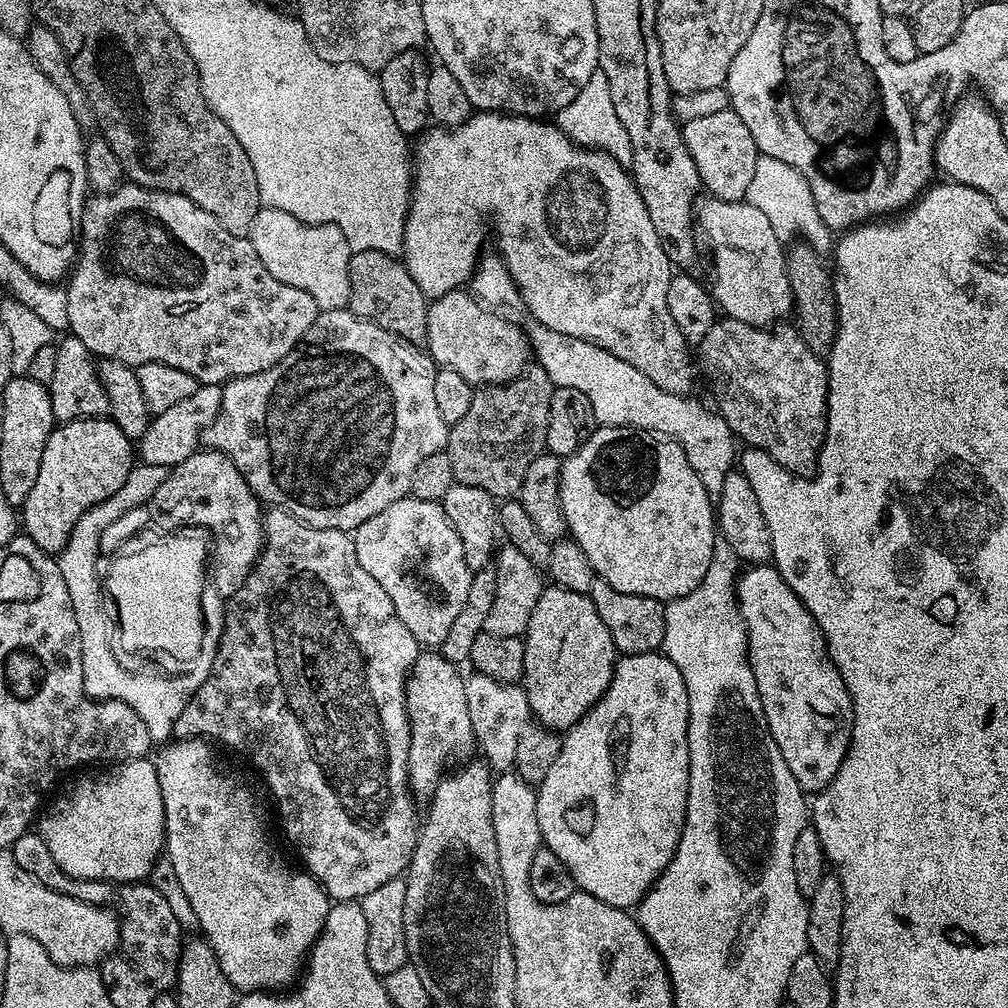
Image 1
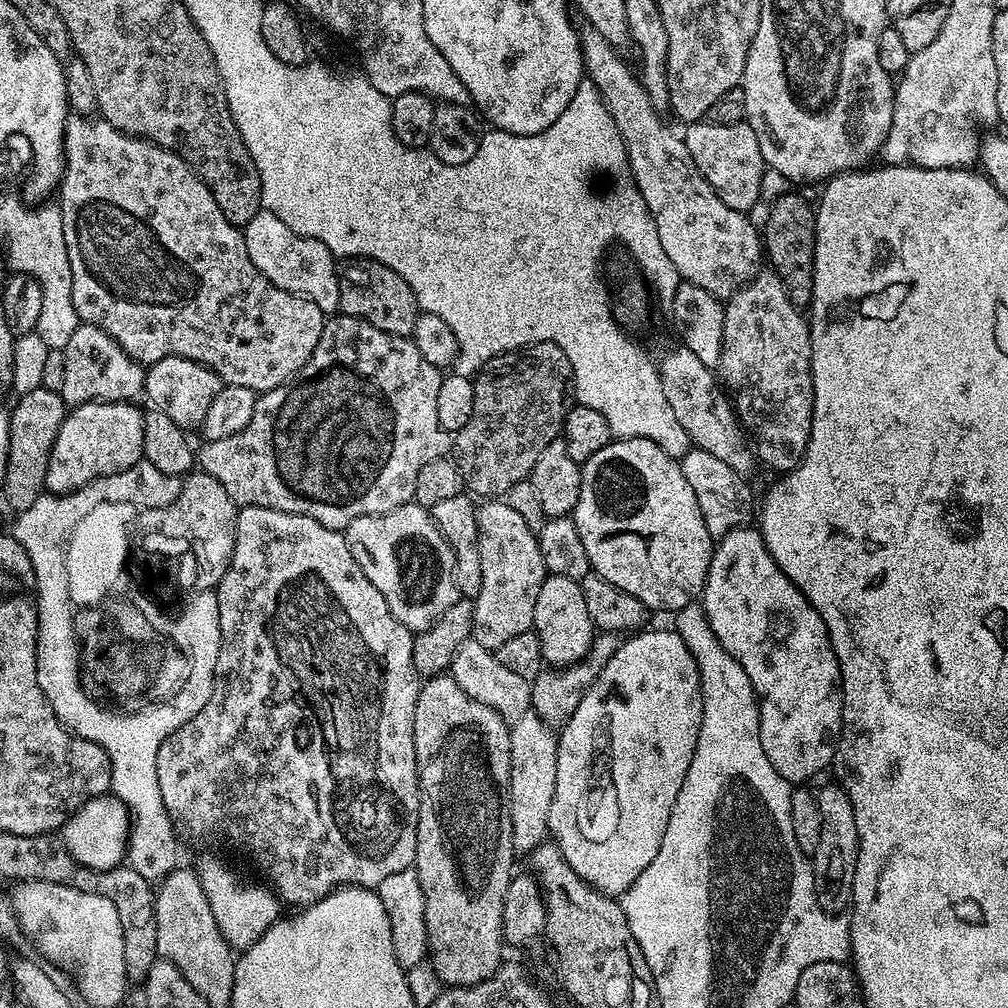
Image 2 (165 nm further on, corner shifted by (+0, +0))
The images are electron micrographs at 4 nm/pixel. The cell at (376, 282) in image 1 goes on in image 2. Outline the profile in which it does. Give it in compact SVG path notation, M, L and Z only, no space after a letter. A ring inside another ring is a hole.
M356 258L345 264L348 265L339 269L340 312L370 322L370 326L386 334L411 337L421 313L414 298L414 290L410 290L410 286L406 286L406 282L398 278L394 270L382 266L376 260Z

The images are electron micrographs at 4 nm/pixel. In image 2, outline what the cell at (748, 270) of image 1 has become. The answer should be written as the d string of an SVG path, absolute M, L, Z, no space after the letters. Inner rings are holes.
M591 28L585 29L581 35L581 48L583 50L584 70L587 79L591 80L595 87L599 90L600 96L604 99L604 104L611 112L611 116L615 119L615 125L618 126L619 133L622 134L623 144L626 146L628 161L631 164L632 176L635 178L636 185L639 186L639 192L643 196L643 200L647 204L647 208L651 210L652 217L654 217L654 224L658 226L658 238L662 241L662 250L666 250L666 258L670 258L670 262L674 262L674 266L678 270L681 281L693 284L694 286L702 286L702 290L706 290L710 294L721 298L732 296L744 284L749 284L750 281L756 277L756 273L761 271L762 268L762 236L754 225L748 221L749 217L740 211L734 210L732 207L727 206L726 202L722 202L718 198L713 187L706 182L705 176L700 170L696 162L694 162L690 155L687 141L680 135L674 134L660 118L661 113L650 102L649 95L646 94L645 88L642 86L639 77L628 68L627 64L619 57L621 56L617 49L612 47L612 44L606 42L606 38L602 34Z

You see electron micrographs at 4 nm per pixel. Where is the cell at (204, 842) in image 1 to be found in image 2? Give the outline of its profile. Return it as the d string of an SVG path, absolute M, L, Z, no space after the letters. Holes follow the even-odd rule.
M204 856L200 860L200 865L195 865L194 871L201 880L207 901L210 902L214 922L218 922L222 937L233 950L254 946L254 942L262 938L265 930L281 919L281 901L269 887L259 888L256 884L243 884L236 877L235 870L227 868L222 861L215 860L212 856Z

